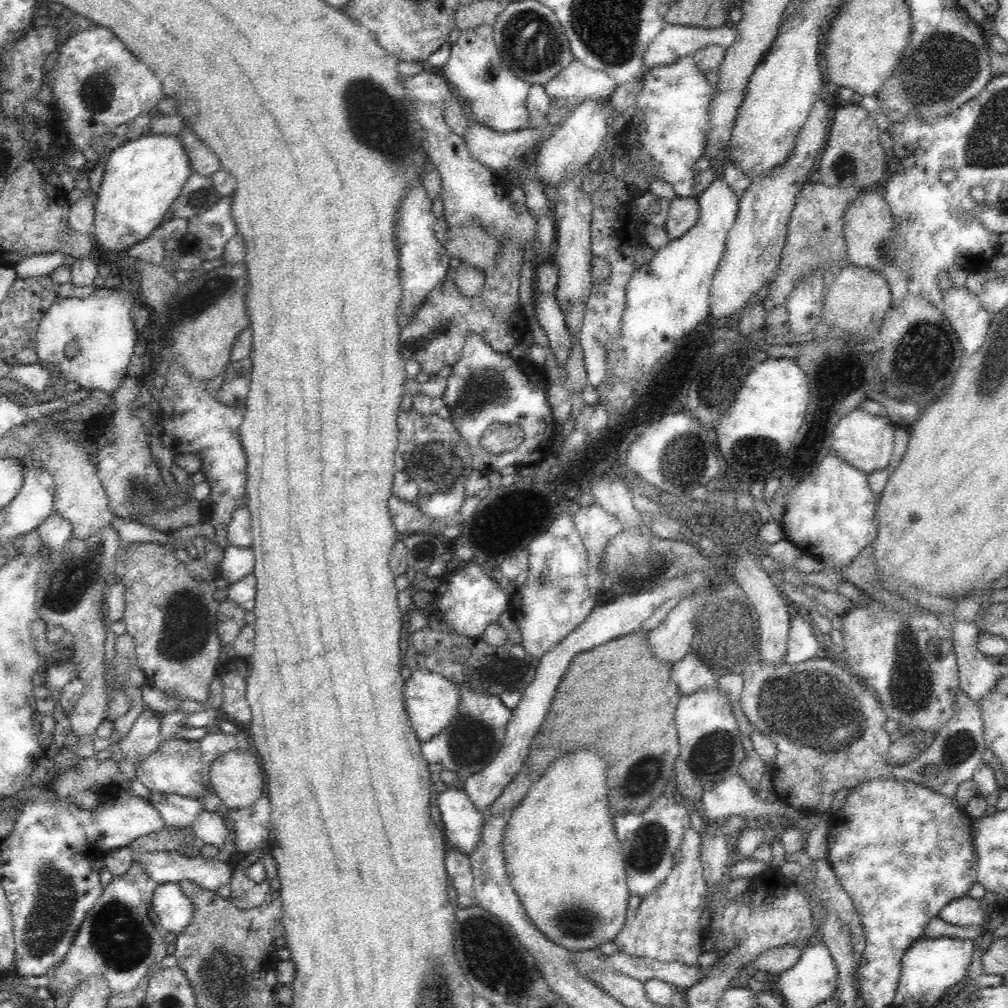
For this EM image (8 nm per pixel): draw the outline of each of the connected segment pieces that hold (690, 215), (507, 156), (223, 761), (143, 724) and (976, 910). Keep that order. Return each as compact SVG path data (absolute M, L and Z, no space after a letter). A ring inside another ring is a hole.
M696 196L690 198L676 197L669 204L669 211L665 221L668 238L674 240L684 236L696 224L698 218L698 201Z
M480 123L468 126L464 132L470 155L490 169L509 169L511 161L546 140L552 130L532 126L514 132L498 132Z
M230 750L211 764L209 784L226 808L252 806L265 789L265 775L255 750Z
M145 708L132 724L128 734L119 742L122 758L133 762L138 756L153 753L161 743L160 714Z
M968 894L948 902L939 912L939 917L947 923L958 926L984 927L989 918L989 911L990 909L980 907L978 899L974 899Z

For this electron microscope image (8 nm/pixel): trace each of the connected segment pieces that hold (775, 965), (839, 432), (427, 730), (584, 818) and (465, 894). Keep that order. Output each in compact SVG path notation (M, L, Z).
M785 944L784 946L770 948L764 954L758 955L753 962L744 966L743 970L750 977L757 971L780 974L789 970L801 957L802 946Z
M858 406L835 424L830 451L867 475L882 470L889 465L893 456L897 424L898 420L895 421L886 413L874 415Z
M418 667L405 681L404 702L411 727L422 743L436 736L440 730L444 730L456 716L456 708L460 704L460 692L458 686L452 684L444 675Z
M592 750L557 758L508 815L503 834L506 877L534 926L552 942L582 952L611 942L624 926L628 897L625 858L608 810L606 762Z
M450 849L445 856L445 869L457 892L455 904L462 908L472 905L475 888L469 855L456 849Z

